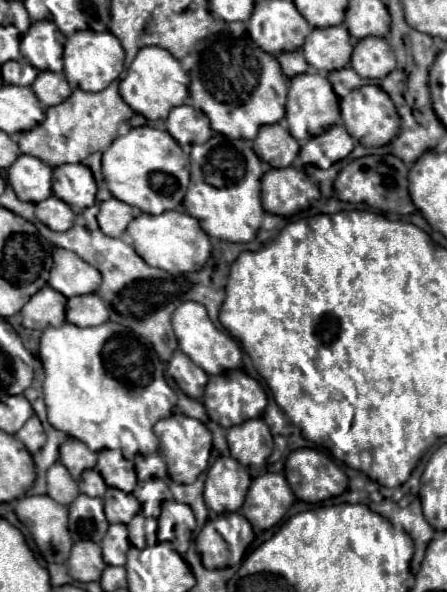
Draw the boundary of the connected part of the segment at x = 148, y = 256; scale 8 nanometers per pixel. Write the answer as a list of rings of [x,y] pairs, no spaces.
[[[168,210],[164,214],[140,214],[128,224],[128,234],[136,254],[154,268],[164,268],[166,272],[194,272],[202,268],[210,256],[212,244],[208,234],[202,230],[200,222],[186,212]]]

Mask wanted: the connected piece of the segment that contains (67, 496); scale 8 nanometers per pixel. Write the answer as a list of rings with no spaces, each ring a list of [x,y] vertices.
[[[56,462],[48,470],[48,496],[56,500],[58,504],[68,506],[78,494],[80,490],[78,490],[76,480],[70,476],[70,472],[60,462]]]

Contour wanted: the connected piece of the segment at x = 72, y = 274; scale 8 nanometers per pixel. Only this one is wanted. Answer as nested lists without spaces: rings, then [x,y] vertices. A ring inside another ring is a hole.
[[[58,248],[54,252],[54,268],[50,272],[48,286],[62,292],[66,298],[96,292],[100,280],[100,272],[74,252],[64,248]]]

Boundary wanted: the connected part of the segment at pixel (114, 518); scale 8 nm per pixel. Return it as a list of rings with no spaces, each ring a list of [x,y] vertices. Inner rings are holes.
[[[108,488],[104,496],[104,514],[110,524],[128,524],[140,512],[140,502],[118,488]]]

